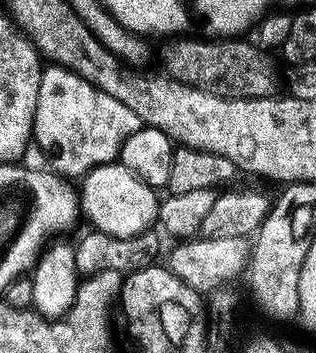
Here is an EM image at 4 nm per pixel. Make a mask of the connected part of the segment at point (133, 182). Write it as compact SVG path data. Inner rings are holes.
M112 162L97 166L82 177L81 212L92 229L105 234L113 234L117 238L136 236L148 231L156 223L160 201L155 200L156 189L141 182L125 165Z

